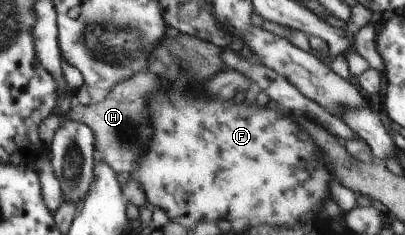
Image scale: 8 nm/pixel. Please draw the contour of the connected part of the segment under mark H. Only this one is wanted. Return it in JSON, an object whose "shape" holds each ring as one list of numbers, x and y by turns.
{"shape":[[139,70,139,74,135,74,135,78,129,77,119,81,108,92,96,96,91,104,83,106,73,101,63,114,51,114,47,120,41,122,39,136,41,136,45,145,50,147,55,132,65,122,72,121,87,125,94,136,95,158,100,158,99,161,106,162,107,166,115,171,115,174,119,174,119,172,129,173,129,180,123,188,123,194,127,195,128,202,137,207,141,205,148,206,146,195,143,194,142,187,138,185,132,174,138,158,143,157,149,144,149,138,151,138,149,116,147,116,147,110,145,110,145,94,149,94,151,90,155,90,161,84,163,84,161,80,157,84,157,76,153,76,145,70]]}

